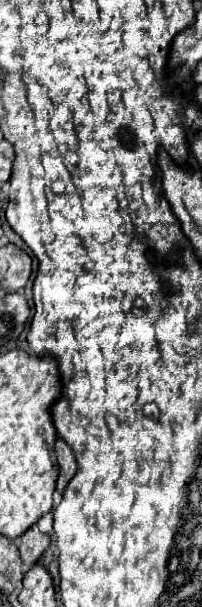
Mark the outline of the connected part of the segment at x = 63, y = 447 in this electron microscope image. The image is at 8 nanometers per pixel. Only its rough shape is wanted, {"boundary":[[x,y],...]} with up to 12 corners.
{"boundary":[[63,438],[55,442],[59,462],[57,498],[73,478],[75,454]]}

